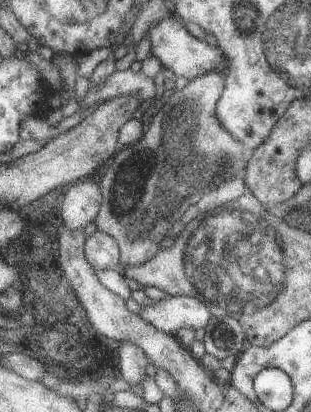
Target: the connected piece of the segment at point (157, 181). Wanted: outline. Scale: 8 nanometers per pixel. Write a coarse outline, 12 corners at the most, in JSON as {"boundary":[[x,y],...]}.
{"boundary":[[224,74],[173,89],[98,182],[116,268],[145,263],[249,150],[219,123]]}

